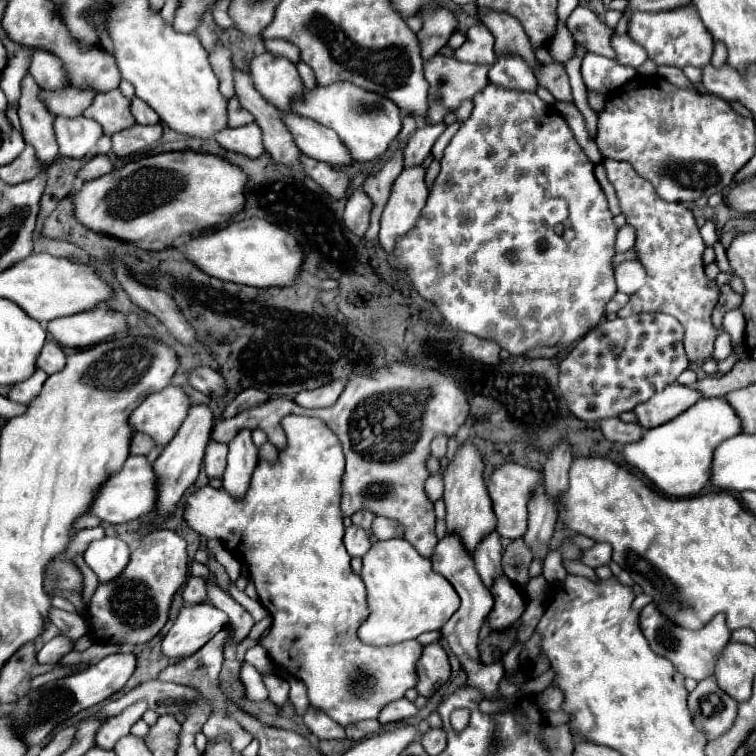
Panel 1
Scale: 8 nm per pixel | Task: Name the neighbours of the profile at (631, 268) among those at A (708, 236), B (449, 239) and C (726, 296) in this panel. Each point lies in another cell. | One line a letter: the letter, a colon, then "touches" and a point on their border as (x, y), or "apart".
A: apart
B: touches (614, 279)
C: apart

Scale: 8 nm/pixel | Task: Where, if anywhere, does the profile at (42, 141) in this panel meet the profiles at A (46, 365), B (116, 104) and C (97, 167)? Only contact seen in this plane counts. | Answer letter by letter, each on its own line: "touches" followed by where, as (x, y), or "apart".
A: apart
B: apart
C: apart

